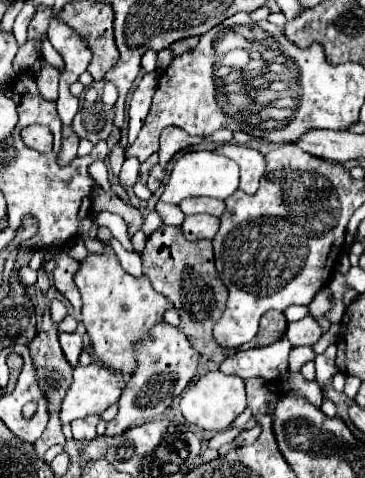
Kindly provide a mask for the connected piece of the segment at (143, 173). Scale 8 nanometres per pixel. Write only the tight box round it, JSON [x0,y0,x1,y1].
[139,153,159,185]

